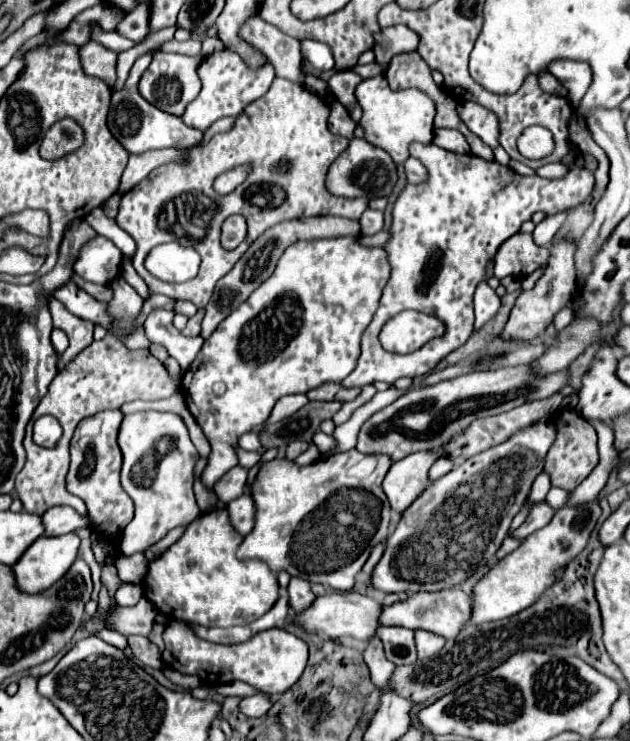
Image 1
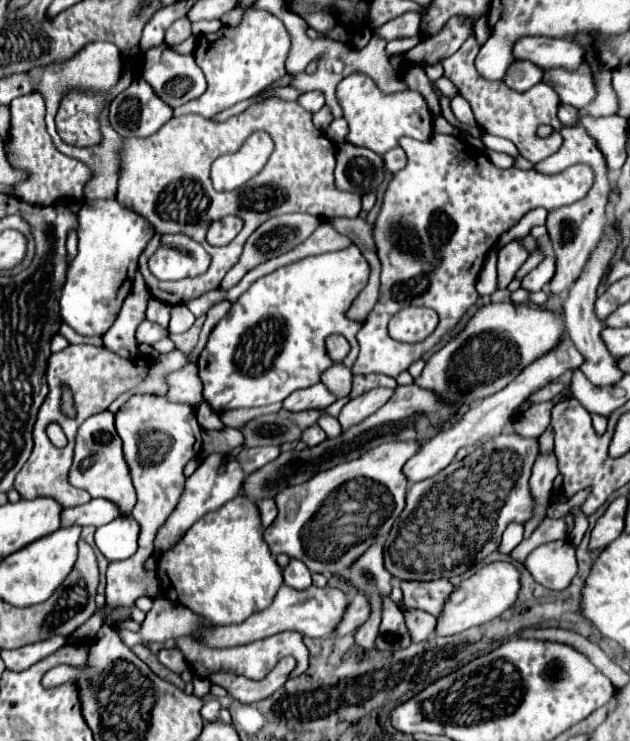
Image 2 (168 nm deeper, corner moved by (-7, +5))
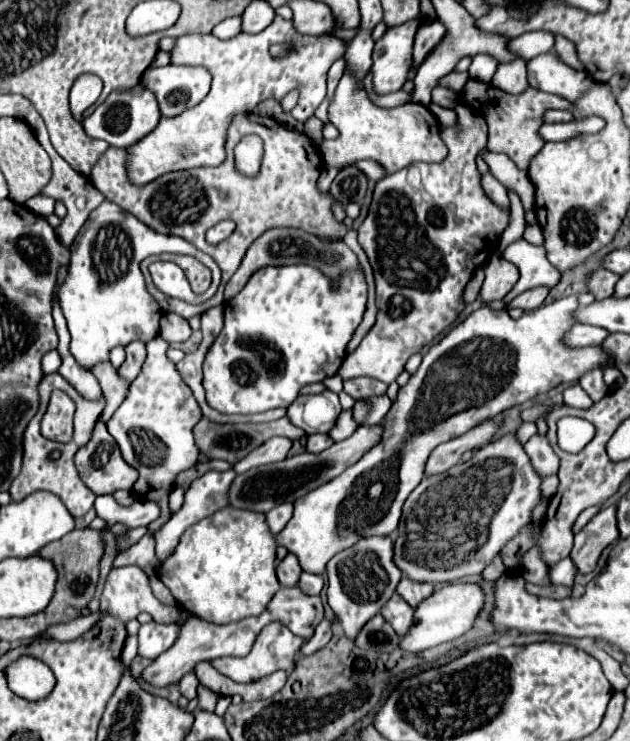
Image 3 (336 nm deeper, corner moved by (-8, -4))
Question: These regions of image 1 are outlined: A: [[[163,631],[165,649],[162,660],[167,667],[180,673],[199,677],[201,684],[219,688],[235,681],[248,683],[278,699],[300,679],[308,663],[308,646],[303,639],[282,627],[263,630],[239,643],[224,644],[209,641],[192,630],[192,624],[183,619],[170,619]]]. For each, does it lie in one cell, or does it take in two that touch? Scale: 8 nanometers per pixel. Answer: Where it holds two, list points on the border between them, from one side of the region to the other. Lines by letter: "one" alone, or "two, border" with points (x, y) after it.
A: one

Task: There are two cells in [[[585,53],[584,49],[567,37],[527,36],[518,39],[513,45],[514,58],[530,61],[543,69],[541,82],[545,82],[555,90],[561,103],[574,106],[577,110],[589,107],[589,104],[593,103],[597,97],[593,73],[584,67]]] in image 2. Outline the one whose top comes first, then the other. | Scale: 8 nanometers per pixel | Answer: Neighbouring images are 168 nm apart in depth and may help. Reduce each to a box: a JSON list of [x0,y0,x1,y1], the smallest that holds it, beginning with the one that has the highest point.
[[513,36,585,71],[541,67,597,110]]

